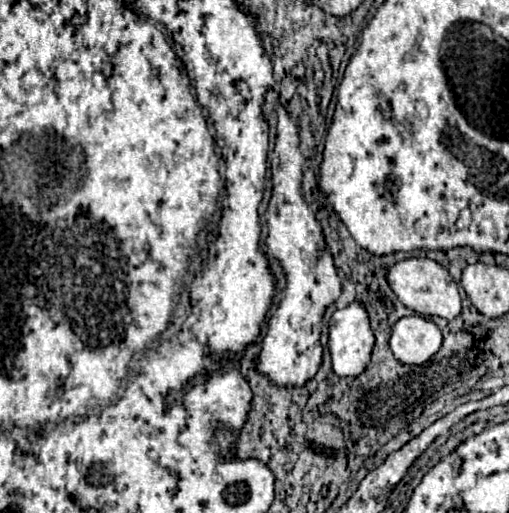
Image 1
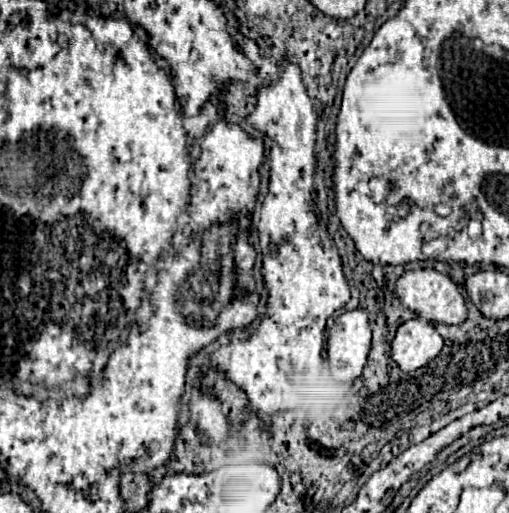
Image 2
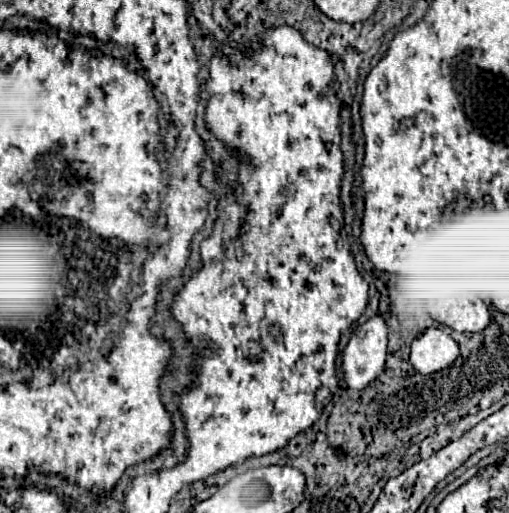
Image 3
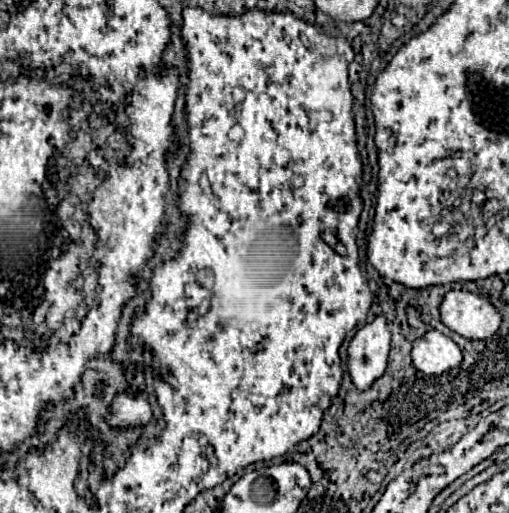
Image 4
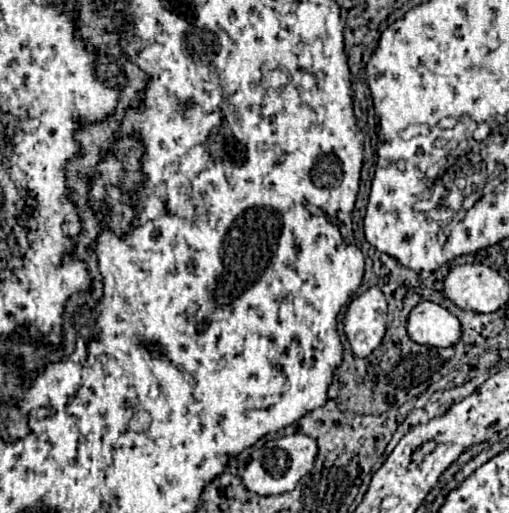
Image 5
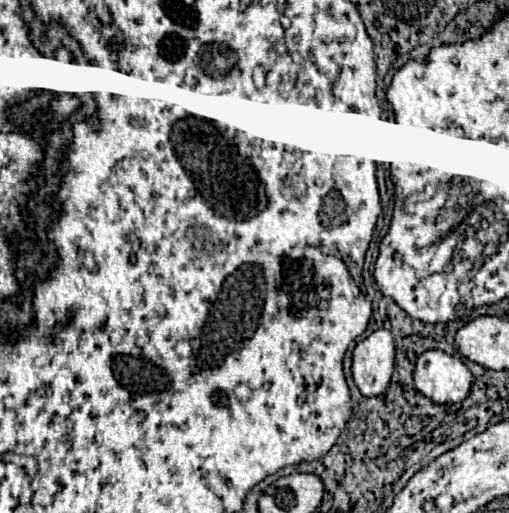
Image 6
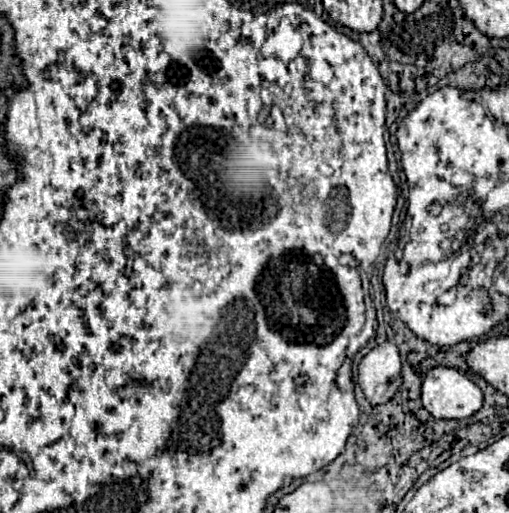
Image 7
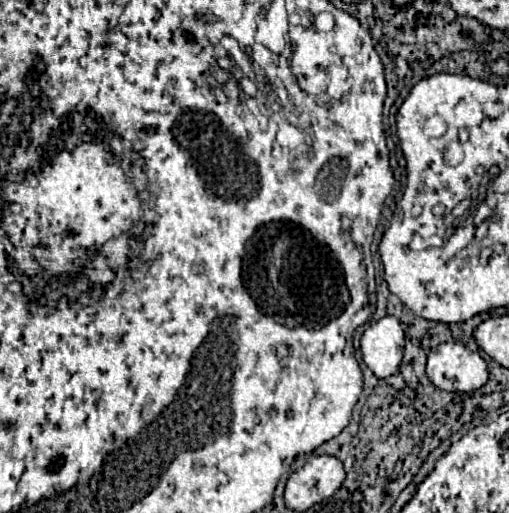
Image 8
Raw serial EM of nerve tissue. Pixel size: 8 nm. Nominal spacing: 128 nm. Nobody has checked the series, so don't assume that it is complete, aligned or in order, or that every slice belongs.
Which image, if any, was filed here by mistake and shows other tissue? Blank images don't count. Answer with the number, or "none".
none

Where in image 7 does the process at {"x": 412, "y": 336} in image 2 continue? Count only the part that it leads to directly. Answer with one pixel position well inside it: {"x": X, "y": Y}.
{"x": 447, "y": 394}

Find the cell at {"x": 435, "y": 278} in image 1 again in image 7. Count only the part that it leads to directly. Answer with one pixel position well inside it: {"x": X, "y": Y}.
{"x": 508, "y": 365}

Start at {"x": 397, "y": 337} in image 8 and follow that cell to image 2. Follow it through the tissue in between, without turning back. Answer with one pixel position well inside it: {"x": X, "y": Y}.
{"x": 350, "y": 337}

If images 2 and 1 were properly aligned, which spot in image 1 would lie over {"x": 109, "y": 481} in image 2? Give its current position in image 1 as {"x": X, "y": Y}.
{"x": 114, "y": 480}

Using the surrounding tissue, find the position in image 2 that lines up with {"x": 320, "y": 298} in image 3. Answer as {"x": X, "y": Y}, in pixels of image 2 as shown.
{"x": 307, "y": 291}

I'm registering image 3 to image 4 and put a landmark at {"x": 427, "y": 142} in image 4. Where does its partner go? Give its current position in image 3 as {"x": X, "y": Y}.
{"x": 427, "y": 142}

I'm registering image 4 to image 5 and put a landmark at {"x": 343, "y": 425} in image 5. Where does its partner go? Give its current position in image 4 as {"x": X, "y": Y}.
{"x": 345, "y": 454}

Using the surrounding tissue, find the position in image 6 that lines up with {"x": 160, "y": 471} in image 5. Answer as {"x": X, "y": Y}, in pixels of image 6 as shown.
{"x": 160, "y": 502}

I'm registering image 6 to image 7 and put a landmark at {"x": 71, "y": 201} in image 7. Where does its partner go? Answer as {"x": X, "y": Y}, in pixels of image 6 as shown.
{"x": 65, "y": 187}

